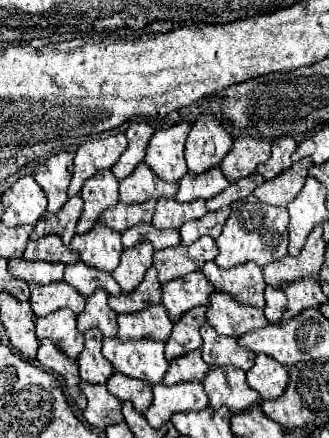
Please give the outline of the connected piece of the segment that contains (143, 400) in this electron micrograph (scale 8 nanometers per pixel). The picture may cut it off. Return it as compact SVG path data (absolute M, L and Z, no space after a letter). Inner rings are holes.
M112 373L106 387L112 395L116 395L120 401L130 401L136 411L144 413L152 403L152 385L140 379L130 379L122 373Z

